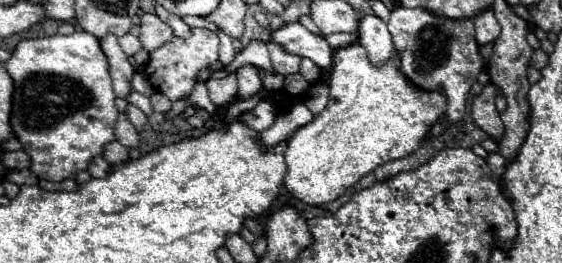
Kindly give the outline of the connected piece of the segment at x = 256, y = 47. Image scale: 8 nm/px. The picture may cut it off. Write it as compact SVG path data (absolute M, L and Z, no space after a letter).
M251 41L239 55L235 55L235 59L227 67L213 71L213 77L229 77L231 73L235 73L239 67L243 67L247 63L251 63L251 65L255 65L255 67L271 73L271 75L275 73L273 65L271 65L271 59L269 59L267 45L263 41Z

